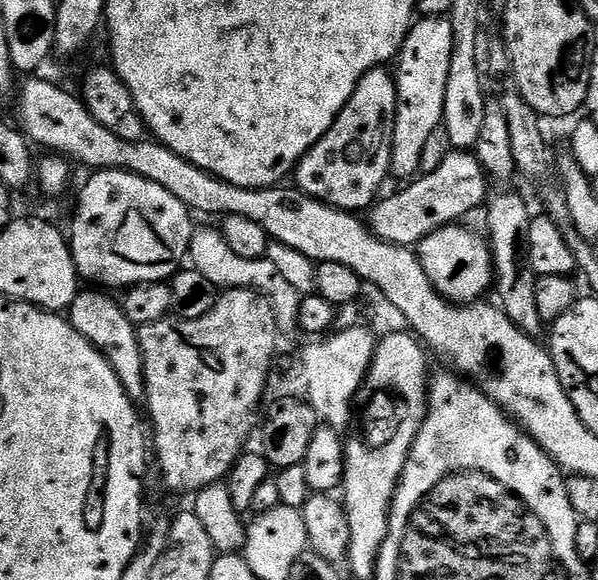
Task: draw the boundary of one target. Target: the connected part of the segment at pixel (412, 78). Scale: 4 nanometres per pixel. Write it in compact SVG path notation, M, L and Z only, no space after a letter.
M426 16L410 27L395 61L397 113L389 170L392 179L409 182L422 171L421 159L433 131L442 127L443 98L447 95L447 70L451 70L451 22L445 16Z

